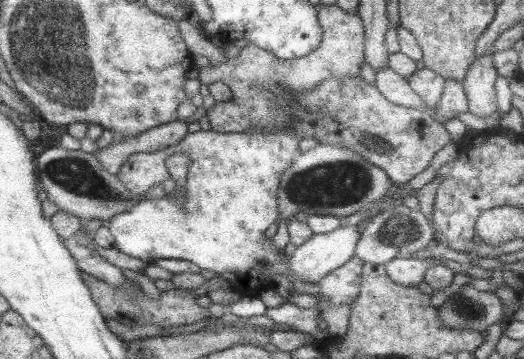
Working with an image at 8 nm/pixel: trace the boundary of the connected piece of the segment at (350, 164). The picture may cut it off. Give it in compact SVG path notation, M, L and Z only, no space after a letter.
M336 144L315 145L315 148L299 155L295 165L285 173L283 177L280 192L280 207L284 219L290 220L295 218L297 213L316 214L321 216L351 216L355 212L361 210L366 204L371 204L380 198L383 198L394 180L389 176L383 168L373 165L371 161L367 161L365 157L359 155L357 151L353 151L347 146L337 146Z

